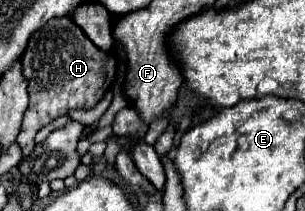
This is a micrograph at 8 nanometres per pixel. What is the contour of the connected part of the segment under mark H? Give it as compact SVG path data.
M61 17L51 19L45 27L31 35L29 45L21 57L21 65L23 77L29 85L29 107L25 111L17 143L23 149L23 157L27 157L35 145L33 139L39 129L73 109L91 109L101 101L113 83L117 59L113 53L97 49L71 17Z

